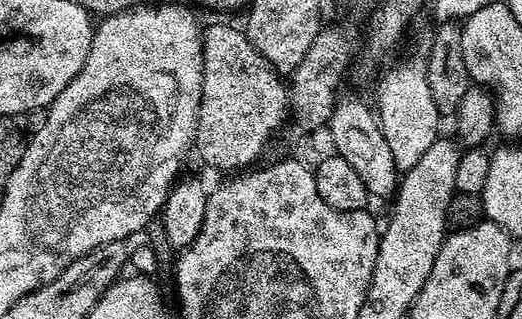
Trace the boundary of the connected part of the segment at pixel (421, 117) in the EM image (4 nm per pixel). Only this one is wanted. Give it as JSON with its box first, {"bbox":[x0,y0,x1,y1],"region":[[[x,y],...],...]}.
{"bbox":[375,60,443,173],"region":[[[424,60],[401,61],[389,68],[377,83],[375,99],[375,112],[382,133],[391,148],[398,170],[404,173],[413,168],[441,133],[439,123],[443,119],[432,100]]]}

